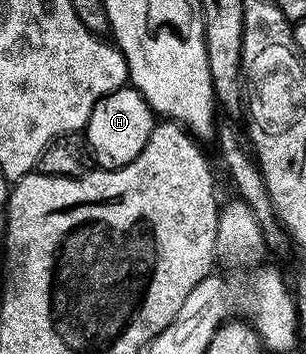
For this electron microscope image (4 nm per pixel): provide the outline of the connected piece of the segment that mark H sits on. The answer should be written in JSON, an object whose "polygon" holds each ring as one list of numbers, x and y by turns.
{"polygon":[[130,85,121,86,113,93,101,97,97,105,93,105,93,113,89,113,85,128,85,138,96,164,105,171,129,165,129,161,133,161,141,153,141,149,145,149,149,133,156,122,155,112]]}

